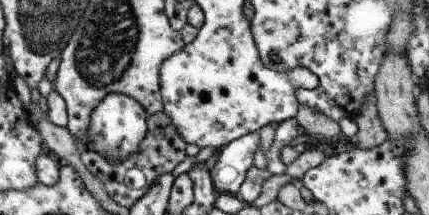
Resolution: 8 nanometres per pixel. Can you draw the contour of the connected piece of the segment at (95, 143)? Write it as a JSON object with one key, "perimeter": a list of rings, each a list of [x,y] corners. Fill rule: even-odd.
{"perimeter":[[[123,93],[108,94],[92,112],[87,131],[89,148],[103,158],[113,157],[123,162],[130,154],[137,152],[147,132],[147,117],[147,111],[134,98]]]}

